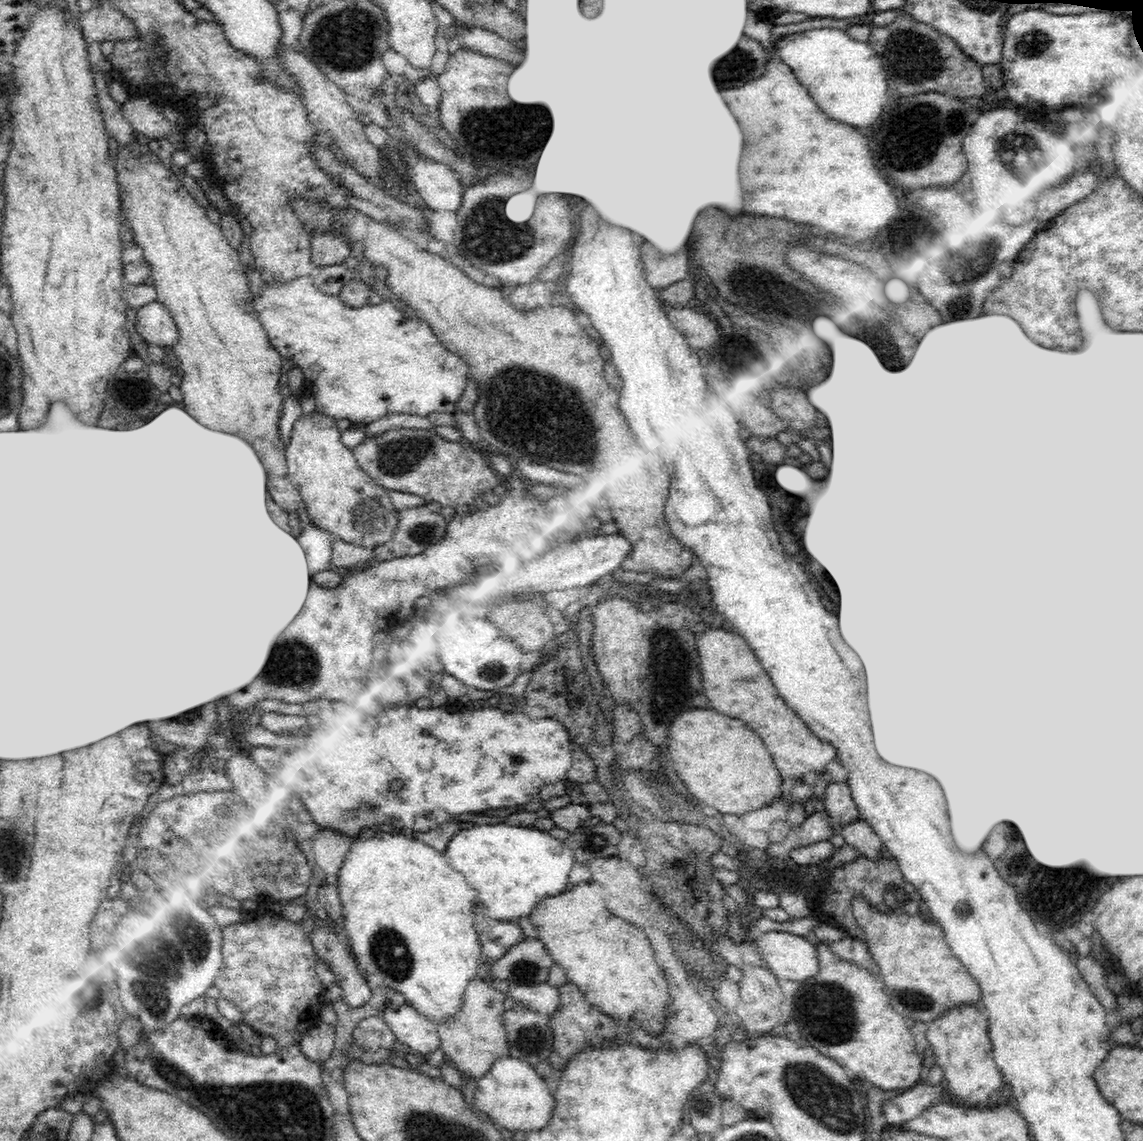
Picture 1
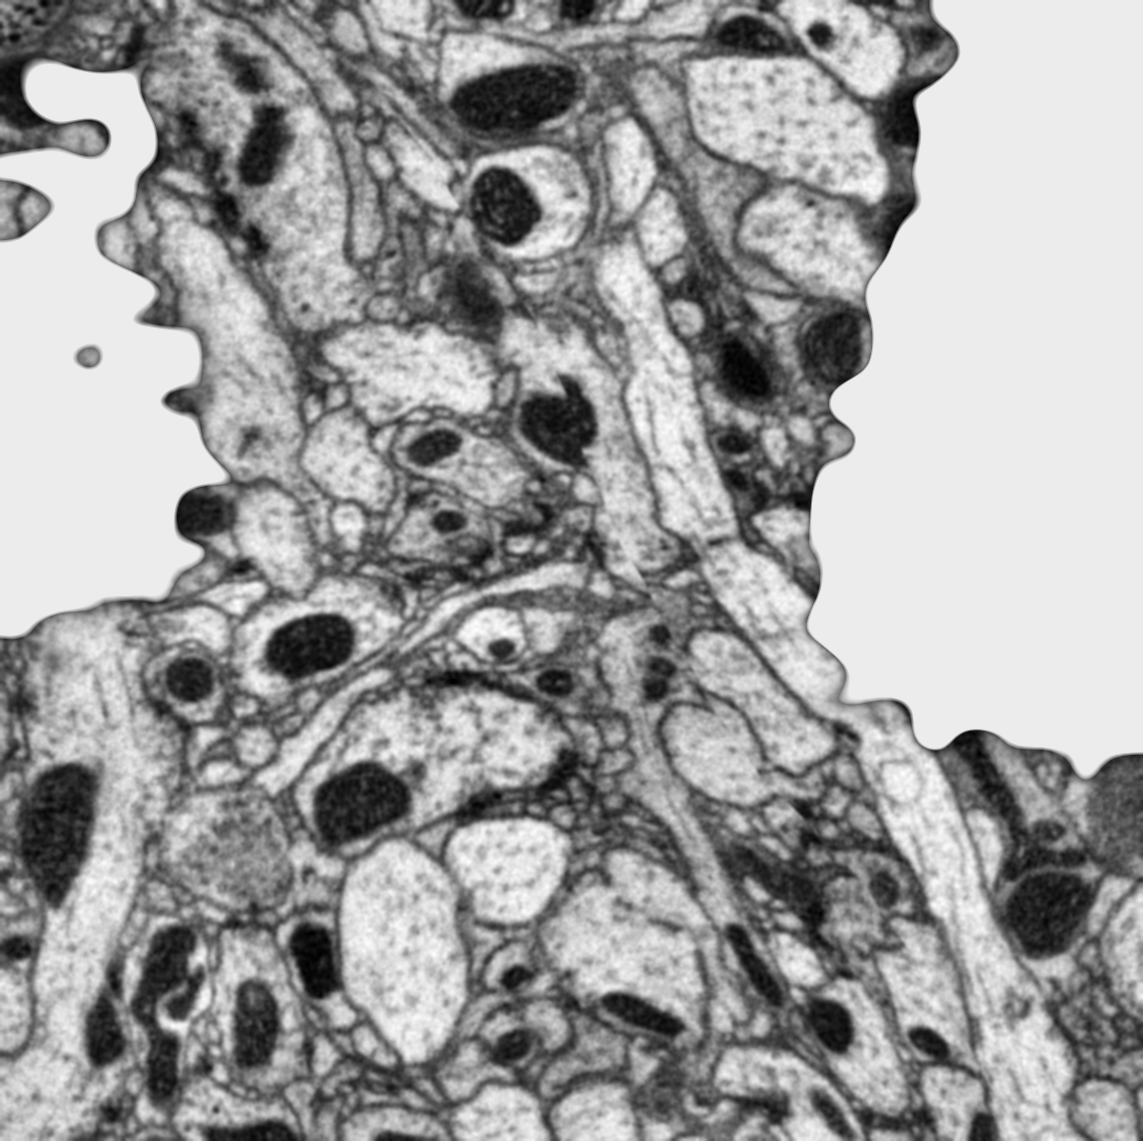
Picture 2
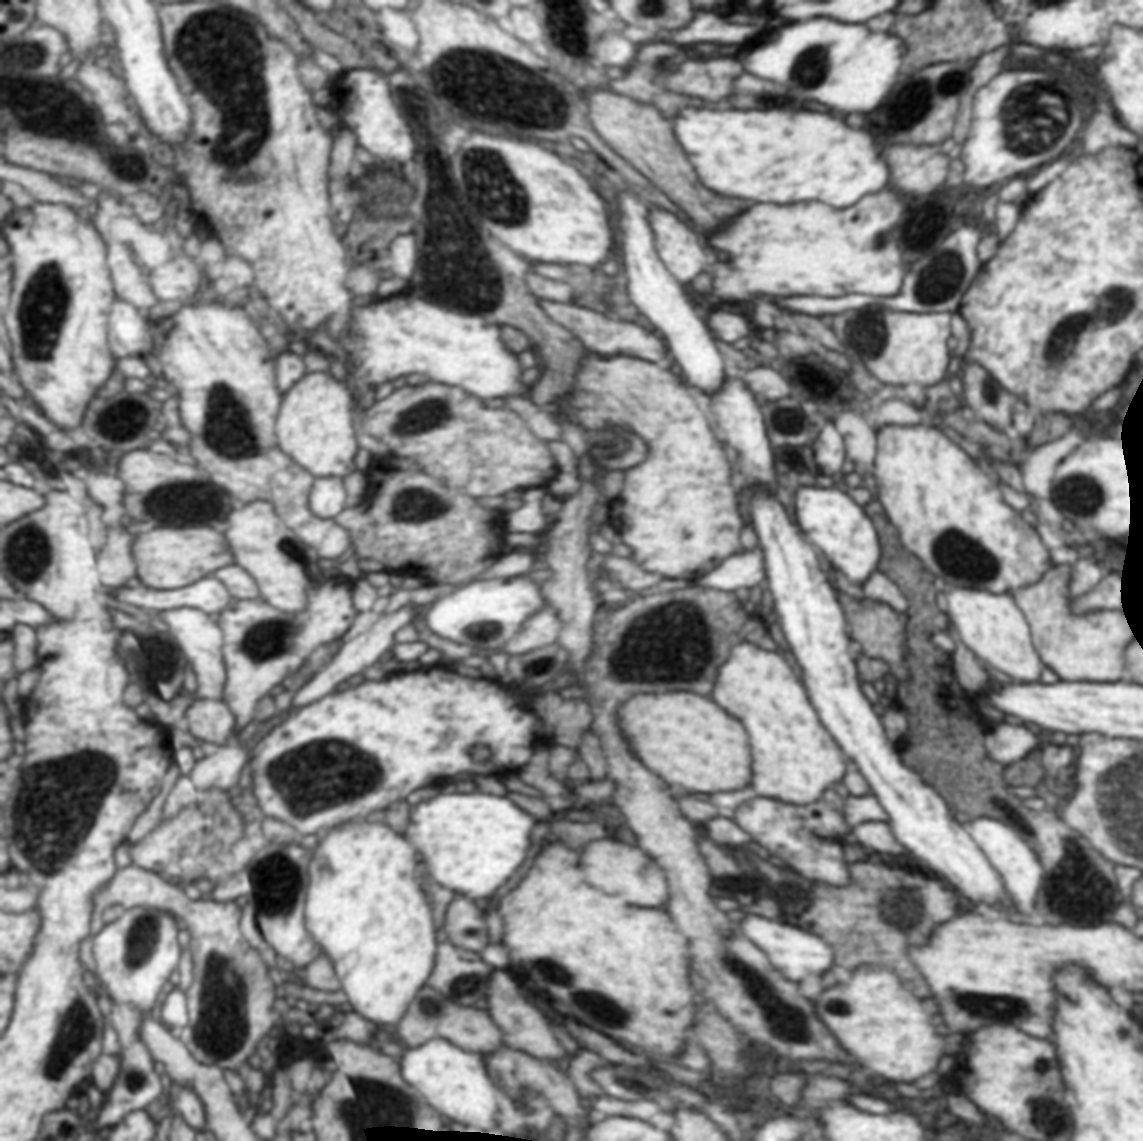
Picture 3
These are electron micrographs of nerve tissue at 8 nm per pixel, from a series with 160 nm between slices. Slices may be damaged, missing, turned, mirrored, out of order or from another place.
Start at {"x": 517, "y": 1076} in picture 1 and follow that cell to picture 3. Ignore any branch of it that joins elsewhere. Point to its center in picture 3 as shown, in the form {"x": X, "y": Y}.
{"x": 454, "y": 1083}

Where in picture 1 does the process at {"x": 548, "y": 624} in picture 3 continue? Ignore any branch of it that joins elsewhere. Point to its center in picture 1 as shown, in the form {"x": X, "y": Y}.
{"x": 530, "y": 624}

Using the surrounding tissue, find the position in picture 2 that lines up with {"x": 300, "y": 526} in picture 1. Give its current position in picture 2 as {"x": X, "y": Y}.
{"x": 322, "y": 523}

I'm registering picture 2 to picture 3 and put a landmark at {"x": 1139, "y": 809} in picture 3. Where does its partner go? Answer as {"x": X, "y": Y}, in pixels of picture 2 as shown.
{"x": 1133, "y": 800}

